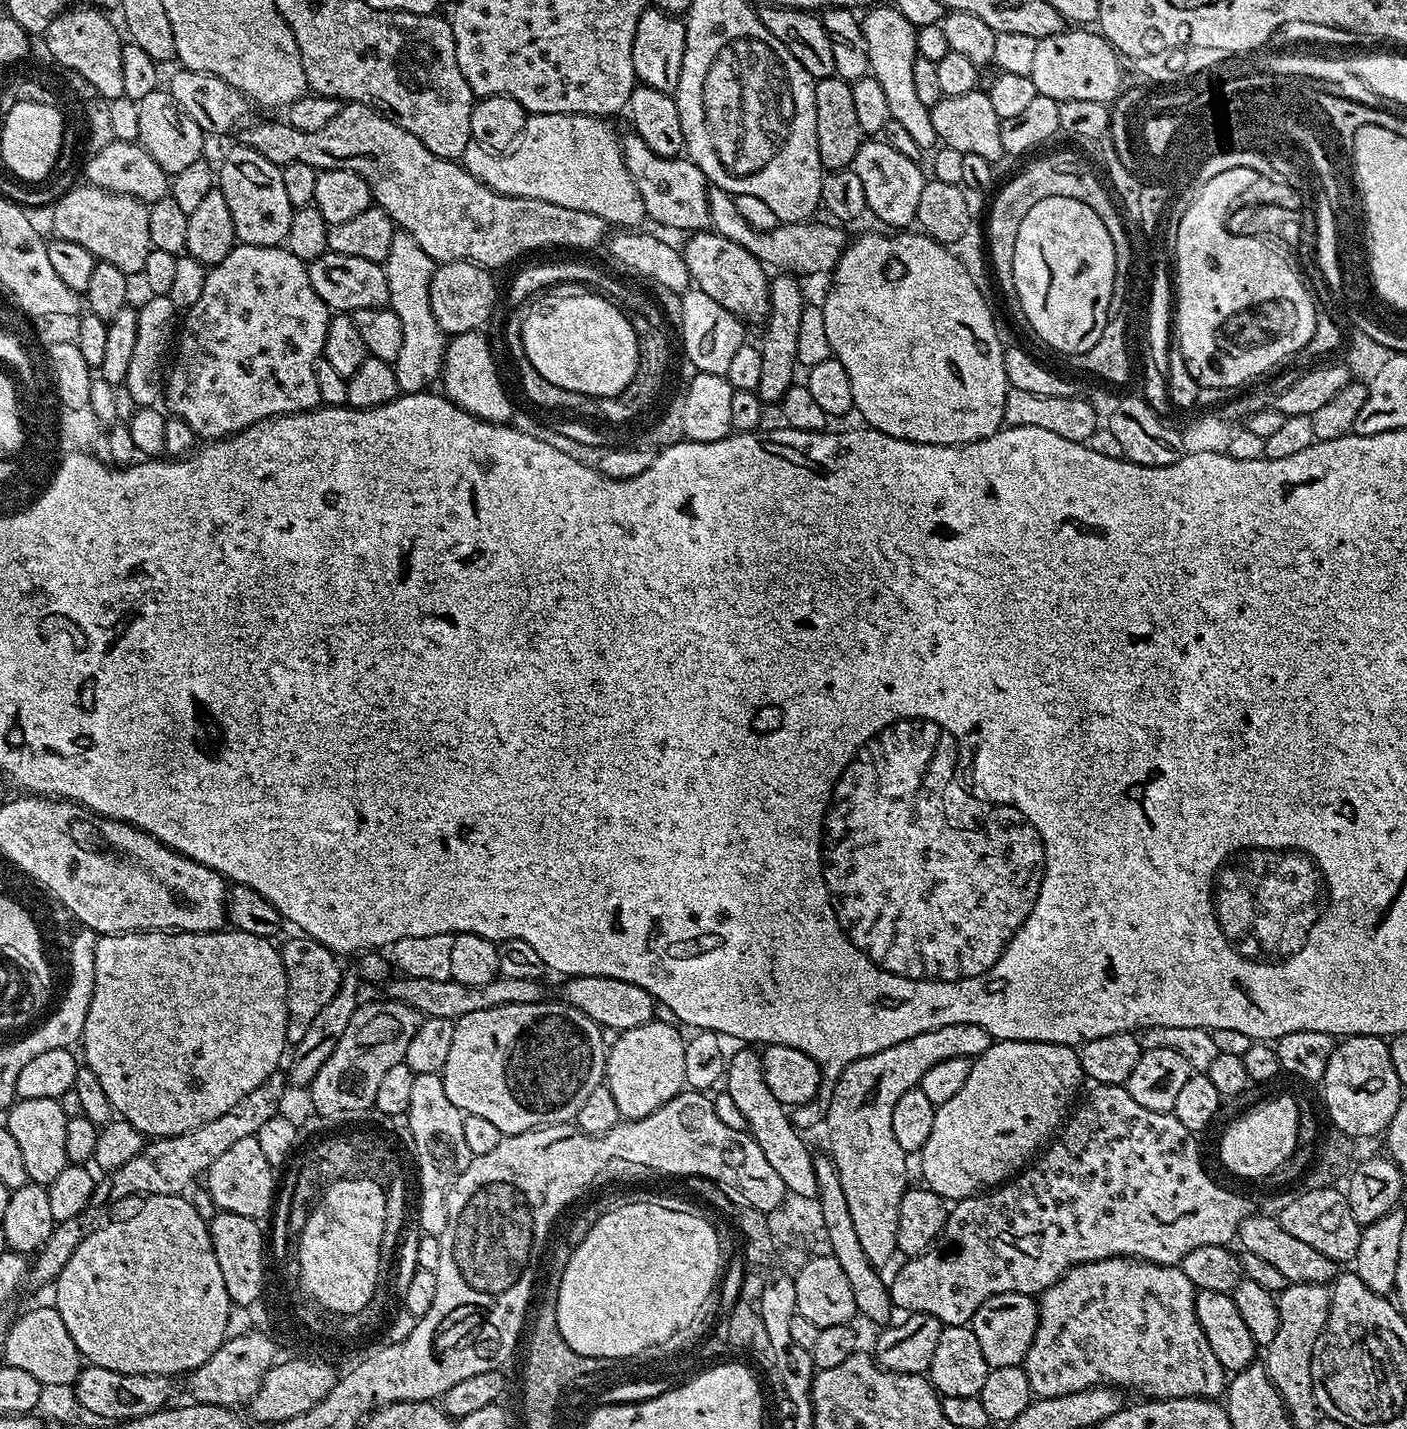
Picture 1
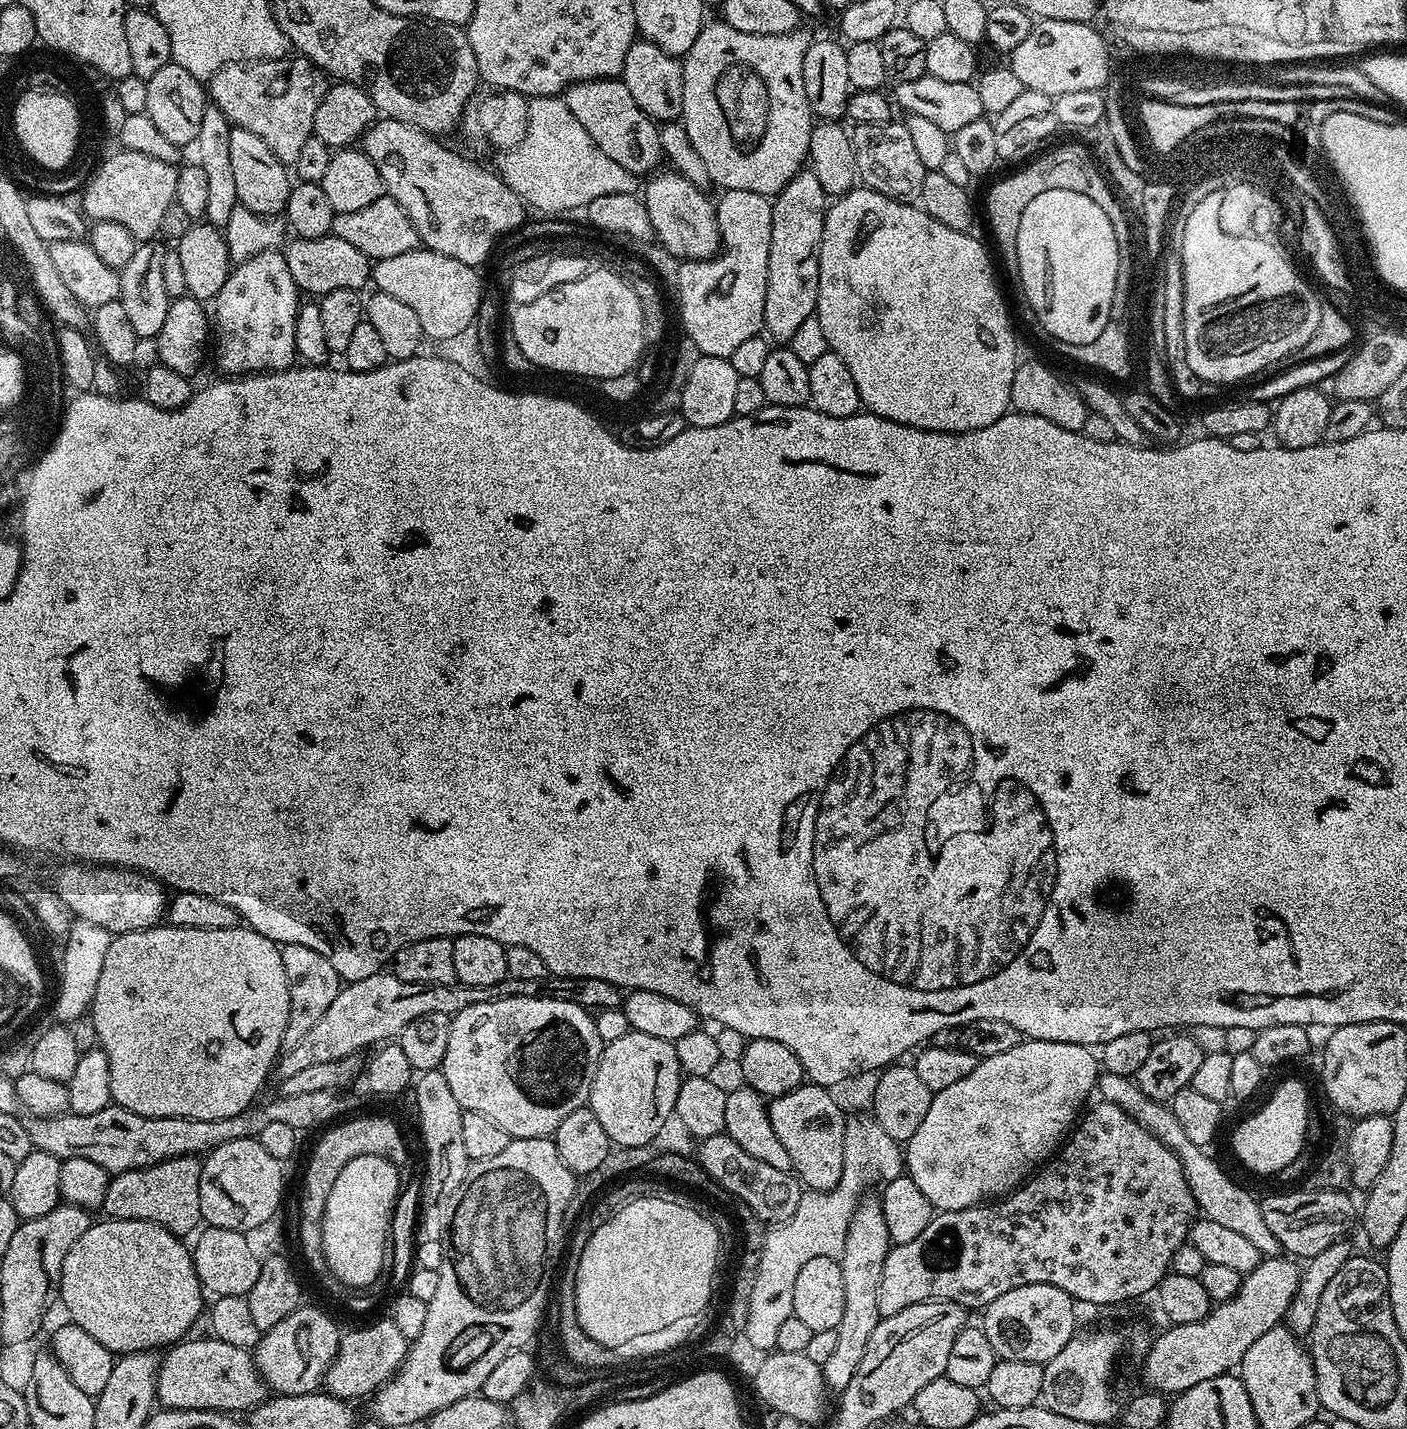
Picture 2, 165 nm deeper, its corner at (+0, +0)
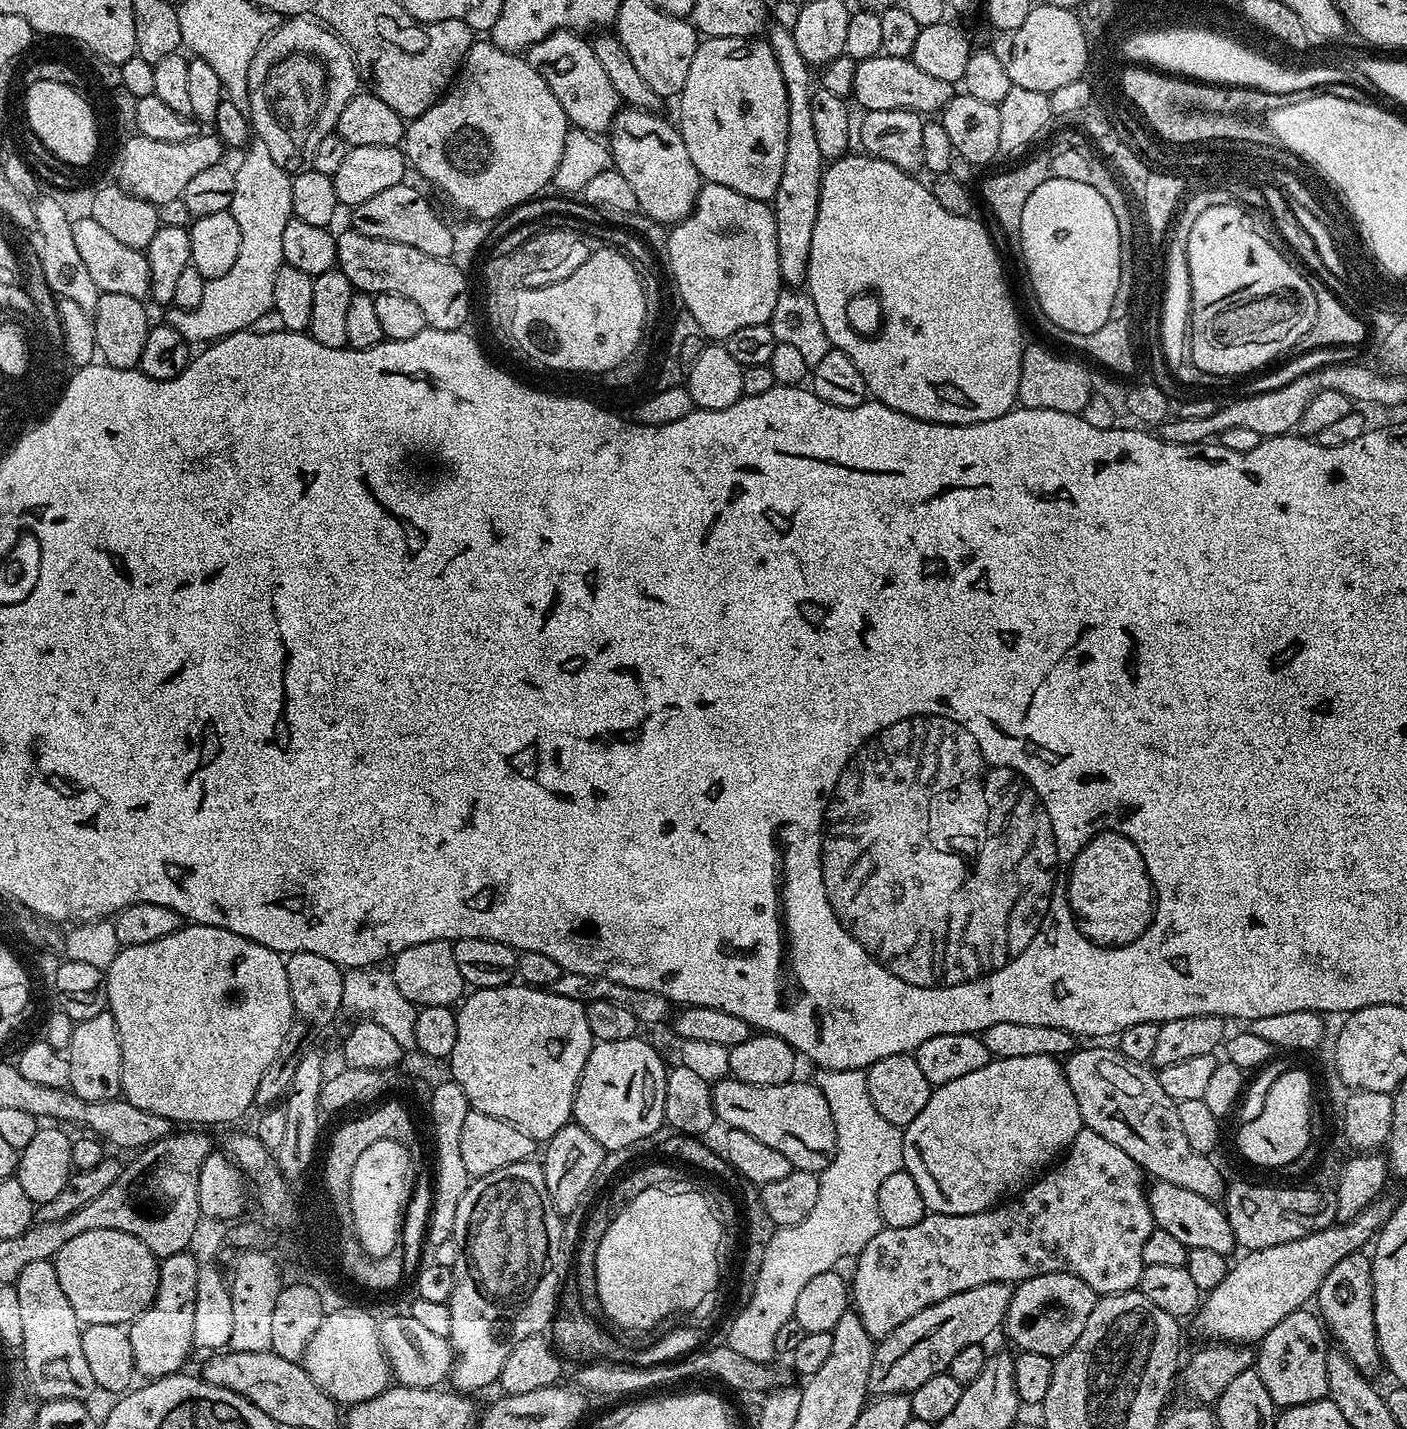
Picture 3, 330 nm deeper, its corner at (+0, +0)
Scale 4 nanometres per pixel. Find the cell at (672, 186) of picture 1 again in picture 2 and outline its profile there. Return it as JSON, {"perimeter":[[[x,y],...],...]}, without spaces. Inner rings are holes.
{"perimeter":[[[623,79],[580,80],[563,93],[562,99],[570,114],[582,122],[586,134],[594,138],[598,150],[614,158],[622,170],[630,170],[636,177],[644,178],[661,167],[660,129],[657,121],[650,119],[638,106],[638,102],[630,98],[630,90],[626,90]]]}

